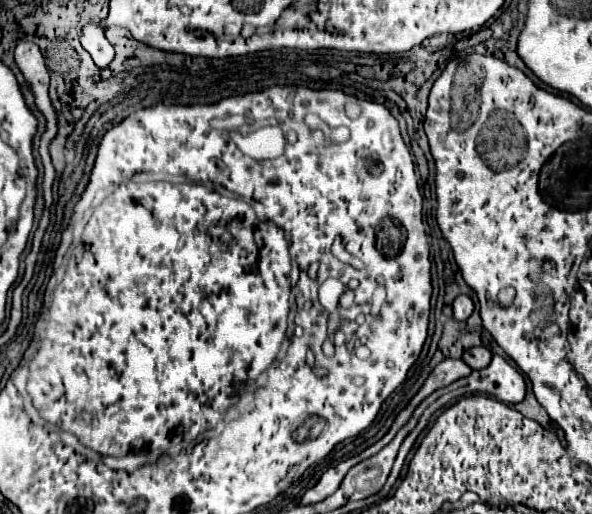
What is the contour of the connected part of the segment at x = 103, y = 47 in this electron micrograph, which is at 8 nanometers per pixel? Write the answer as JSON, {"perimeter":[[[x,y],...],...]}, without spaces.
{"perimeter":[[[90,22],[82,26],[82,36],[80,36],[80,44],[84,50],[90,52],[92,60],[96,62],[98,68],[106,68],[110,64],[110,60],[114,58],[114,48],[110,46],[108,38],[96,30],[96,24]]]}

